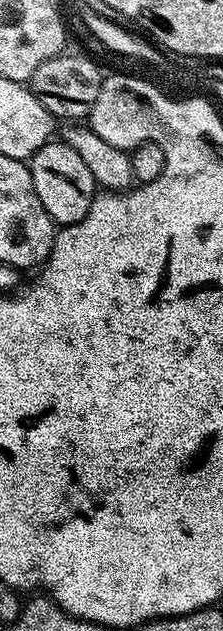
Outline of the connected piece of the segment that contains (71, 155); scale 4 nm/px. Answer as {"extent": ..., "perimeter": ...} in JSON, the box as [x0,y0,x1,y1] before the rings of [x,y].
{"extent":[28,140,96,227],"perimeter":[[[61,140],[44,143],[28,165],[32,188],[36,188],[36,196],[40,196],[40,204],[44,204],[44,212],[48,212],[53,222],[59,227],[71,226],[88,216],[88,208],[96,196],[96,183],[84,160],[80,160],[80,155],[68,143]]]}

